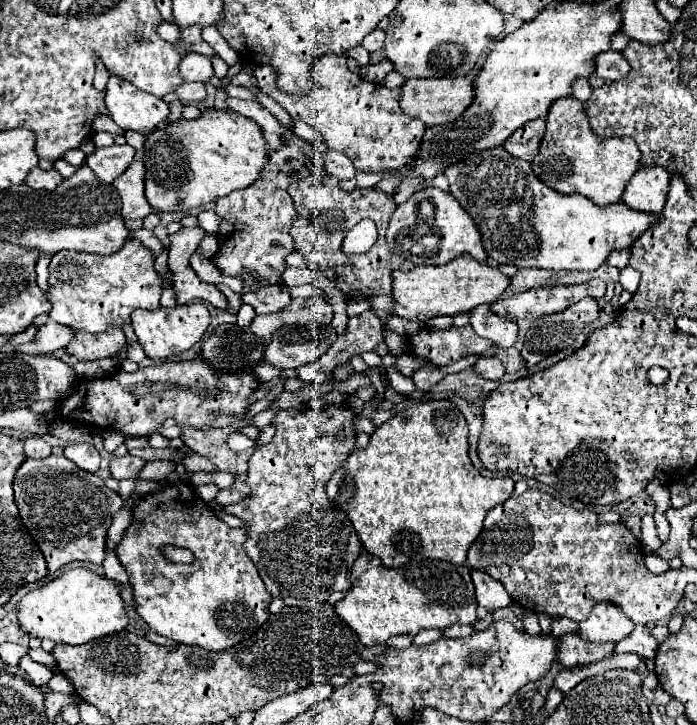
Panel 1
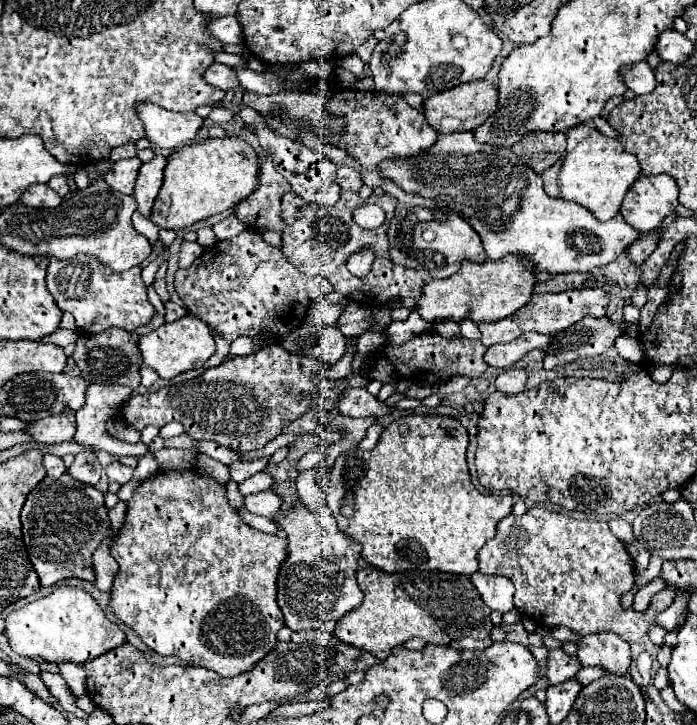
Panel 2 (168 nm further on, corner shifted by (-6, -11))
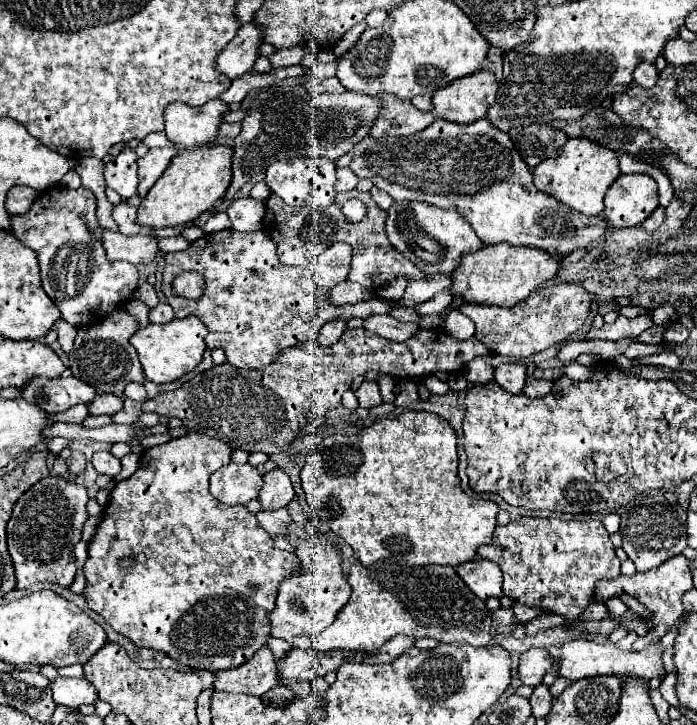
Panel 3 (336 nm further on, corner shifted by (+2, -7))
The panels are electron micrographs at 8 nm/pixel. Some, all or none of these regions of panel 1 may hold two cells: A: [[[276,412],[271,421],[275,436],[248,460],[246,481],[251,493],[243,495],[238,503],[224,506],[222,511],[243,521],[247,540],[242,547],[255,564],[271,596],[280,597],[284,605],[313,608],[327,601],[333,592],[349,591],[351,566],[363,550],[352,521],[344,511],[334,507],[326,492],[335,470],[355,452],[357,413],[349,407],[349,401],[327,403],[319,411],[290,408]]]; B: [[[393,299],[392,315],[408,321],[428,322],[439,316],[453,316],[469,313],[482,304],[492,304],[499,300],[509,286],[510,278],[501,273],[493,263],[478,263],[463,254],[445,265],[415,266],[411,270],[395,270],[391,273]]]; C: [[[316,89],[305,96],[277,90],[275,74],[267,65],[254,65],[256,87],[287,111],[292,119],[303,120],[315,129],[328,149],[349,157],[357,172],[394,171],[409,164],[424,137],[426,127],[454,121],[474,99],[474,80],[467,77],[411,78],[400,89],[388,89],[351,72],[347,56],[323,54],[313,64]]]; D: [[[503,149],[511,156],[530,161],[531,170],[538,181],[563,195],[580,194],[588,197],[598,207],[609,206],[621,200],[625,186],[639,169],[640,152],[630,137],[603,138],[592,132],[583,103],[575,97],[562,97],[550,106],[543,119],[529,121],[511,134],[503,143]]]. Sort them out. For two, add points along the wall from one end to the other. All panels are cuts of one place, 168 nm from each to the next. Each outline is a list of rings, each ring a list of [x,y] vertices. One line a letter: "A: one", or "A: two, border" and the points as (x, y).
A: one
B: one
C: two, border (400, 89), (400, 108), (408, 116), (419, 119), (426, 126)
D: two, border (545, 118), (542, 138), (530, 162)

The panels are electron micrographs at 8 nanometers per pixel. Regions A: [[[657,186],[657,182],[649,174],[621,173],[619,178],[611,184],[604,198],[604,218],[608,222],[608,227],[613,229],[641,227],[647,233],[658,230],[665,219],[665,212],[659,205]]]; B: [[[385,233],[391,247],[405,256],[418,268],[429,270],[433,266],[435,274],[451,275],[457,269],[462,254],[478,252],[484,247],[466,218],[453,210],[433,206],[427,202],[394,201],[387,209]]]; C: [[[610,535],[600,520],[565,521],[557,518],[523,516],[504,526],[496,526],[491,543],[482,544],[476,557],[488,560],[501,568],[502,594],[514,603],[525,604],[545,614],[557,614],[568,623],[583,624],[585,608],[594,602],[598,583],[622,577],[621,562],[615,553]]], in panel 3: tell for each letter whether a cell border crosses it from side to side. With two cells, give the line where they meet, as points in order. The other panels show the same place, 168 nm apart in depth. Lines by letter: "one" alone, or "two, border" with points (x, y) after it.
A: two, border (660, 207), (657, 207), (640, 226)
B: one
C: one

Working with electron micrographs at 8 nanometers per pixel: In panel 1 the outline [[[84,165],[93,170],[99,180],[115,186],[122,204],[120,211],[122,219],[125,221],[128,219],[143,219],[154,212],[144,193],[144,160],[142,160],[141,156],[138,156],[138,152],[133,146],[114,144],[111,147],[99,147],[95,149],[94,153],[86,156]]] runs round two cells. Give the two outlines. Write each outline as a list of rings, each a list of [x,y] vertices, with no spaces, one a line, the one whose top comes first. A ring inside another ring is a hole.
[[[114,144],[99,147],[94,153],[86,156],[84,165],[93,170],[99,180],[113,184],[117,177],[125,173],[129,165],[133,164],[138,152],[128,144]]]
[[[137,156],[125,173],[113,181],[112,185],[117,189],[122,204],[121,218],[125,221],[143,219],[154,212],[144,193],[144,176],[144,160]]]

